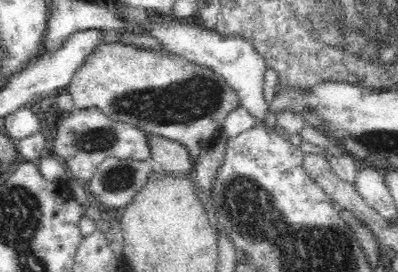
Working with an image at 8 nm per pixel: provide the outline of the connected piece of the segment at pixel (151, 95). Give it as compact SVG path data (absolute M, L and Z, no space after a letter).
M124 42L100 45L98 50L90 54L86 61L74 70L66 87L72 96L72 109L94 108L114 121L142 126L151 135L181 141L196 157L200 149L222 130L226 114L236 104L239 105L235 91L228 87L223 77L212 73L207 67L192 63L174 52L142 49Z

